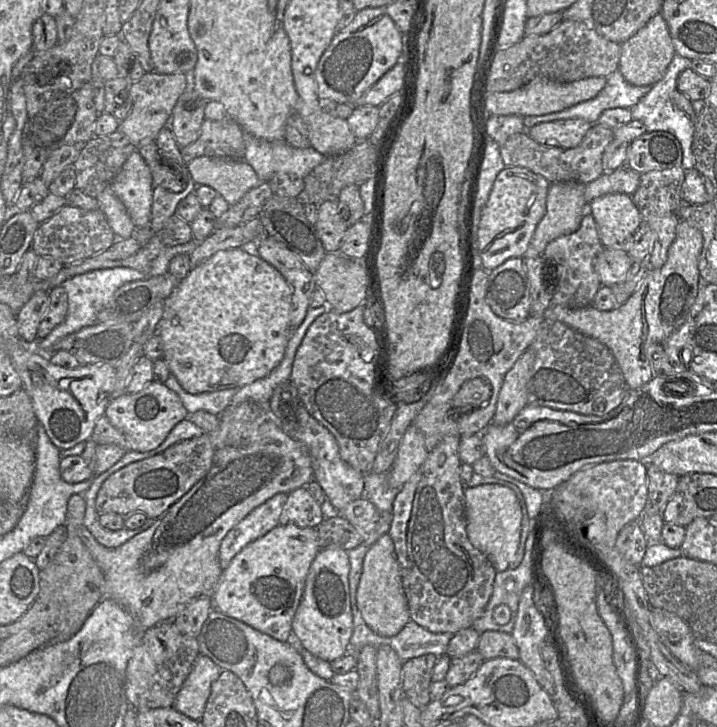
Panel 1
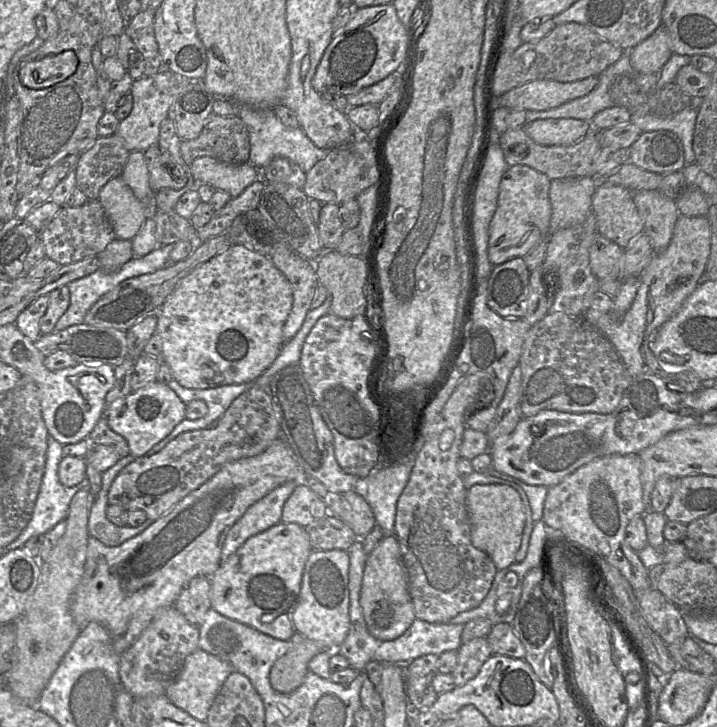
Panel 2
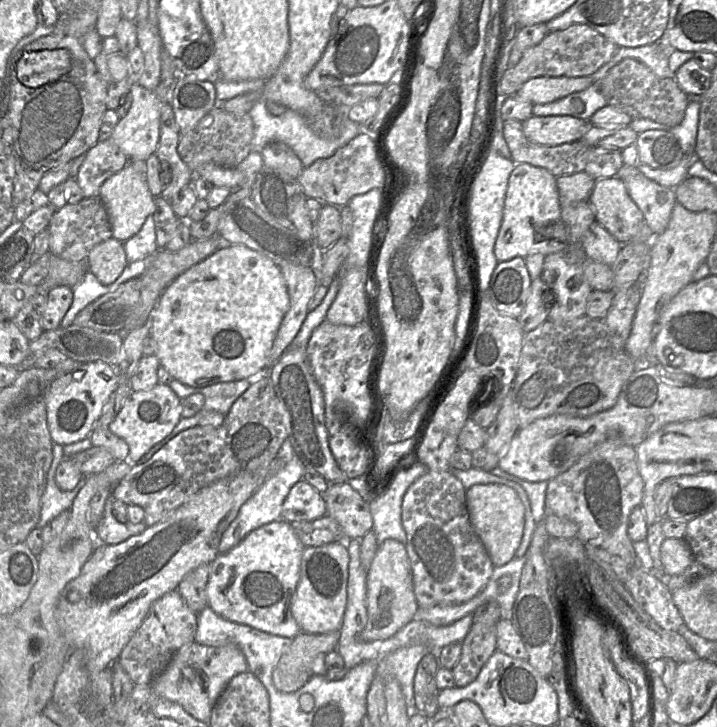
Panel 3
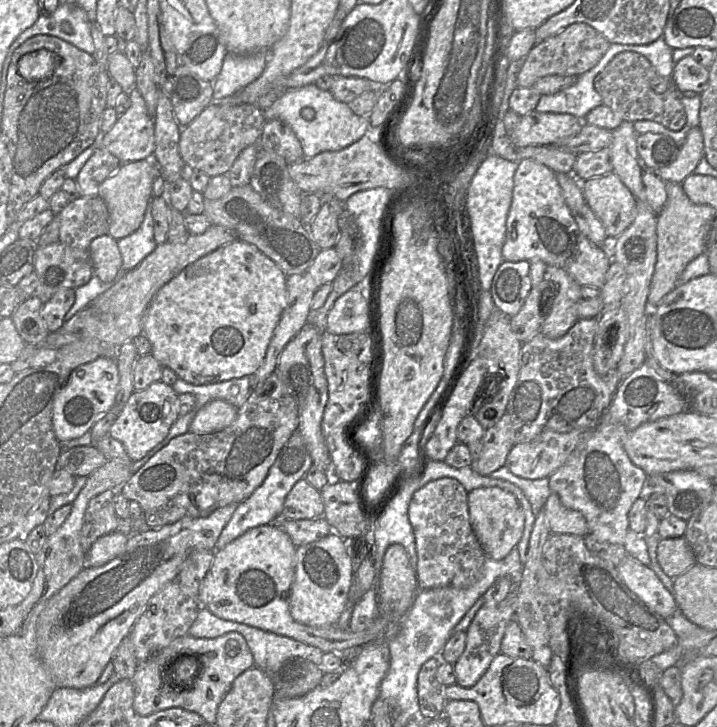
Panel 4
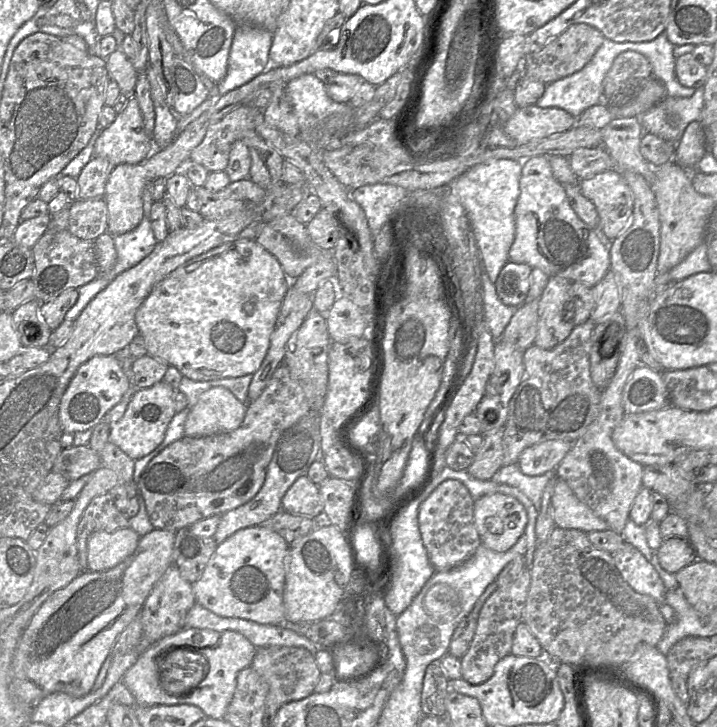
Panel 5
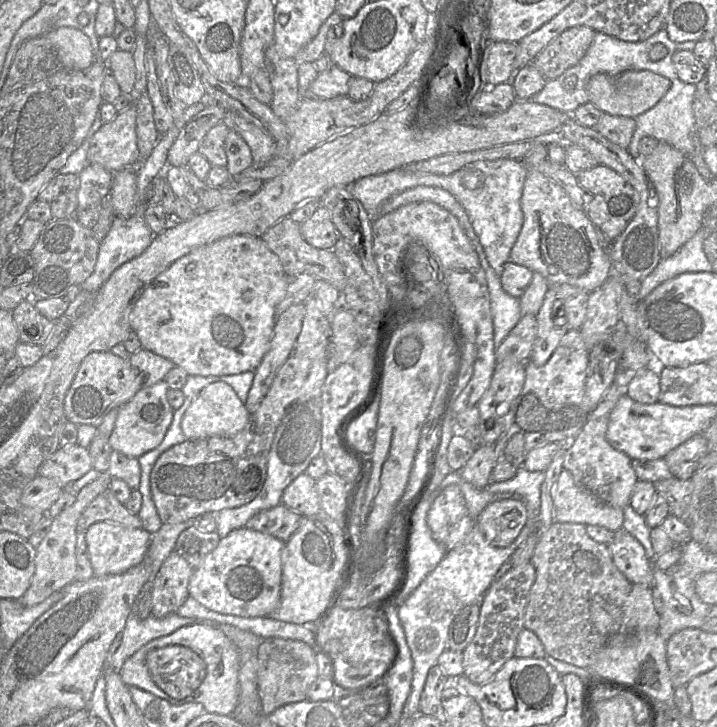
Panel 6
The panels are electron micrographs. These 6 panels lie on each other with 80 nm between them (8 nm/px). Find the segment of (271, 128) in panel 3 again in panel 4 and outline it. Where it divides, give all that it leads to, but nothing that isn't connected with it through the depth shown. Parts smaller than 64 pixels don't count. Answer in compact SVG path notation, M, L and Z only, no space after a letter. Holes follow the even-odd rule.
M315 84L283 90L274 104L263 111L265 120L279 120L288 125L298 138L305 159L311 159L325 151L338 151L359 140L369 130L367 116L358 116L347 103L334 98L330 91L322 90ZM304 108L314 110L314 118L306 120L301 111Z

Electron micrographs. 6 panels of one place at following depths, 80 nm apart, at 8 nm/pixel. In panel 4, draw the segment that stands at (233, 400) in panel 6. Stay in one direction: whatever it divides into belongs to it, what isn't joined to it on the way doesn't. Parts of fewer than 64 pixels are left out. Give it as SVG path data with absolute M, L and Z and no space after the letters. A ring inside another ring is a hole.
M222 400L204 405L193 418L189 431L195 434L211 434L230 426L237 416L238 408Z

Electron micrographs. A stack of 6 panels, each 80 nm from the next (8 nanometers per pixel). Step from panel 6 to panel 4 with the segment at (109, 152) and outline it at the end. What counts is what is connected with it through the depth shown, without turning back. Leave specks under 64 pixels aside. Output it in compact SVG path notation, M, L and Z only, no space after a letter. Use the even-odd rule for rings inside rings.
M136 87L128 92L128 96L129 108L102 139L102 148L122 163L153 158L155 150L154 120L146 103Z

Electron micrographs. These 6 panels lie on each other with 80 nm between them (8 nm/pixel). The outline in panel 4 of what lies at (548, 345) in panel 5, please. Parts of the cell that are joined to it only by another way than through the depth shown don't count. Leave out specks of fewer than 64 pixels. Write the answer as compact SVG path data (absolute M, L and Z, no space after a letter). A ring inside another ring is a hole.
M547 265L548 280L537 286L542 293L549 285L555 284L556 296L552 306L550 300L545 302L545 315L540 332L550 338L557 339L565 335L579 320L578 301L581 285L565 270Z

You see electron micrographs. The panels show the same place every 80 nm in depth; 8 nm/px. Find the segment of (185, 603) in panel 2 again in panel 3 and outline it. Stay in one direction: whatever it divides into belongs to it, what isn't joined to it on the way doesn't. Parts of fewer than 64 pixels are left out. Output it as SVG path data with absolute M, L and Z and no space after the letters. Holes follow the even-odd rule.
M202 564L188 573L177 587L187 606L196 614L208 606L206 586L209 572L210 564Z

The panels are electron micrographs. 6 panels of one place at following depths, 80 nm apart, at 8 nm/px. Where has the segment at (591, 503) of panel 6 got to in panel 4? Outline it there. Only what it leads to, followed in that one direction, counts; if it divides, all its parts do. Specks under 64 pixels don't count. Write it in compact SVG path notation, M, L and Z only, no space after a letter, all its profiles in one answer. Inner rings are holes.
M551 492L544 505L544 511L552 534L571 534L582 537L589 534L583 514L566 508L556 493Z

